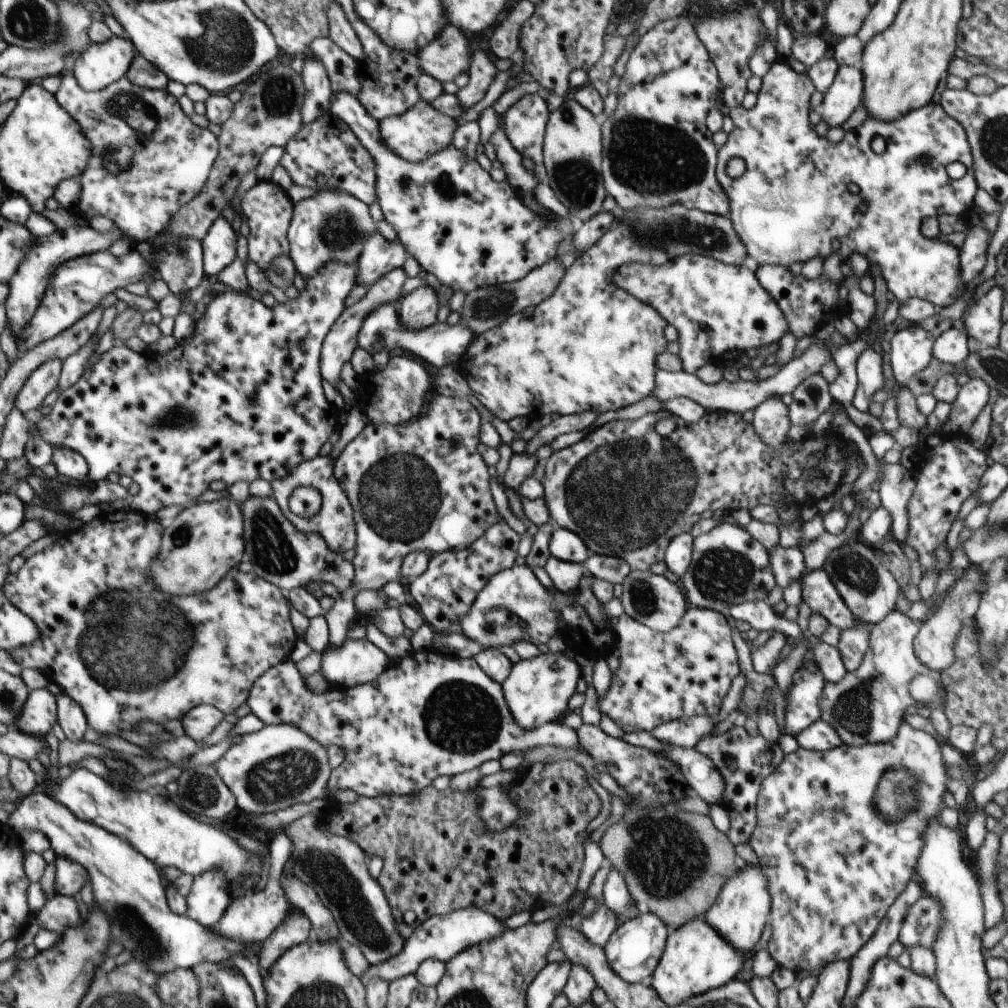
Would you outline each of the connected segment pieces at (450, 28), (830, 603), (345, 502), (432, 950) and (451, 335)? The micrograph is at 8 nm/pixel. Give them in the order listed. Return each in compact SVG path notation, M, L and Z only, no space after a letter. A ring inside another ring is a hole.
M447 25L434 41L416 54L424 74L437 78L441 83L467 73L471 65L470 42L463 30L454 25Z
M823 567L801 577L803 601L814 613L821 614L829 624L837 626L841 631L859 624Z
M318 453L314 458L301 462L295 469L290 470L286 476L270 481L272 496L276 499L282 514L303 533L320 533L321 537L327 542L328 548L333 553L343 554L346 550L355 548L357 532L355 518L350 500L346 496L344 489L336 480L333 473L335 465L330 455ZM312 487L321 494L320 510L311 517L303 517L294 514L289 506L289 498L295 488Z
M468 907L452 911L447 915L436 915L434 918L427 918L419 926L415 927L414 932L407 938L403 949L399 953L394 953L392 957L379 965L372 965L360 977L360 980L365 982L370 977L380 977L391 983L393 980L403 976L415 974L420 964L426 959L438 959L443 963L447 963L469 946L499 937L504 929L506 928L503 921L476 907Z
M388 303L387 305L380 305L364 319L357 336L357 346L366 350L372 356L375 352L381 350L387 350L389 353L396 350L396 348L400 348L400 350L404 350L404 352L408 352L408 354L412 354L412 356L440 368L441 366L458 363L458 360L464 356L474 338L476 338L476 335L461 322L451 326L448 323L438 321L422 330L407 329L401 323L394 306Z

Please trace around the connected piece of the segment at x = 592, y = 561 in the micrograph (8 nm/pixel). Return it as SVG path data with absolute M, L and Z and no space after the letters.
M590 553L583 564L586 573L614 584L623 584L631 571L630 565L622 557L611 557Z

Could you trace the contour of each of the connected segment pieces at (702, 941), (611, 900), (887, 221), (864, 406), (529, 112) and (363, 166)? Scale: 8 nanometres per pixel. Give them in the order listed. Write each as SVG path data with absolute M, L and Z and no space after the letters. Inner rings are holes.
M696 917L672 931L667 938L660 962L649 980L650 986L663 1003L675 1007L688 998L707 993L736 979L743 957L727 943L706 921Z
M611 866L610 872L603 887L603 896L606 907L610 907L619 916L619 924L626 919L635 917L639 910L630 902L629 893L624 875L616 867Z
M777 60L770 70L761 78L763 83L761 89L757 92L757 102L752 109L744 109L742 105L734 109L730 109L729 116L733 120L734 129L728 135L728 141L717 151L717 167L715 175L718 182L723 186L729 198L729 214L728 218L733 222L734 230L739 234L740 240L744 243L746 250L749 252L749 257L752 257L760 265L782 265L785 267L790 266L794 262L802 262L803 264L814 258L815 256L828 256L832 250L830 245L832 240L837 239L841 243L839 253L842 255L843 260L848 260L852 252L862 253L869 259L870 266L878 264L882 268L882 276L887 282L888 290L894 294L895 298L903 303L909 298L918 297L930 301L939 310L945 306L954 304L961 295L966 291L966 285L963 284L960 278L961 258L958 248L948 243L936 239L926 238L921 233L921 225L926 217L938 217L942 215L956 215L962 214L968 209L973 209L975 196L980 189L977 185L975 174L973 171L973 156L971 155L971 146L969 145L966 131L963 126L954 118L949 117L942 105L935 104L930 101L926 106L913 110L911 113L905 114L903 117L897 118L892 122L882 122L875 118L868 117L862 125L855 130L846 131L844 139L838 144L832 144L827 138L822 138L812 129L808 121L808 112L810 112L809 102L814 94L815 86L808 75L805 73L798 73L790 67L788 62ZM876 136L882 136L886 140L886 152L882 154L874 153L870 144ZM732 158L742 158L747 165L745 174L740 178L731 178L726 173L726 164ZM950 162L962 162L966 166L966 174L960 179L952 179L946 173L946 165ZM848 184L856 184L858 188L862 188L862 200L868 202L868 209L866 212L858 212L857 206L860 206L860 193L852 193L848 189ZM840 212L848 212L848 218L844 225L835 225L834 222L840 218Z
M867 347L858 357L856 368L858 384L852 404L860 412L869 412L872 396L885 388L882 355Z
M537 94L524 95L501 118L501 127L511 145L534 162L536 178L547 182L547 168L543 161L543 140L549 117L546 101Z
M330 110L318 117L314 122L305 124L300 132L292 137L284 147L284 154L279 164L284 166L294 185L306 187L315 191L321 189L338 189L365 202L368 206L377 200L376 171L372 155L362 146L358 137L349 129L349 126Z

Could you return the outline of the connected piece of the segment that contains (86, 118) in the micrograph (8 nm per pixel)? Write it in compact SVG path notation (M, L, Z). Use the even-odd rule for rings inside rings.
M66 71L61 75L56 98L80 124L93 146L89 166L78 180L81 191L73 210L82 218L89 221L94 216L106 216L133 243L150 242L165 229L172 216L198 196L207 184L211 169L218 160L219 139L210 129L194 126L190 117L182 112L175 95L167 90L139 87L124 76L106 89L87 91L72 72Z

